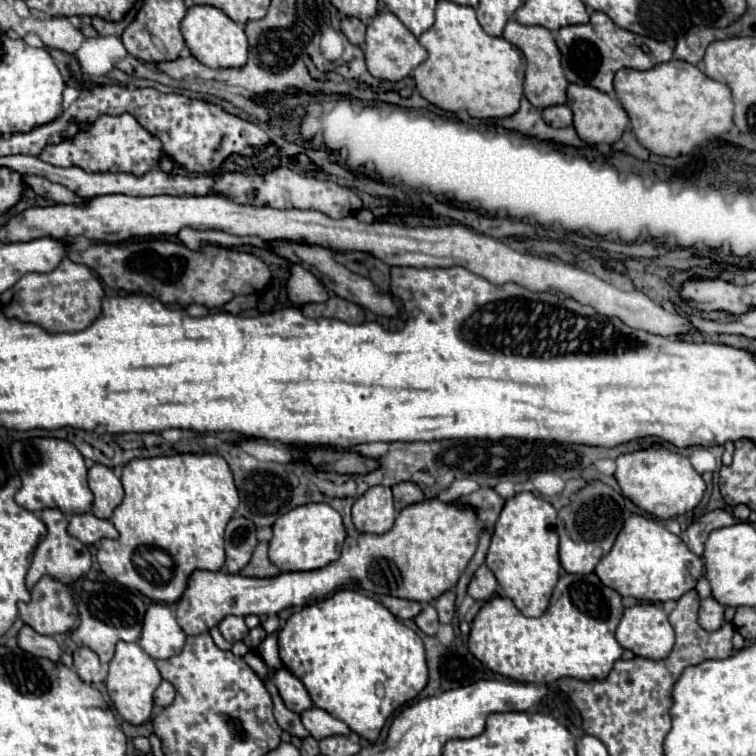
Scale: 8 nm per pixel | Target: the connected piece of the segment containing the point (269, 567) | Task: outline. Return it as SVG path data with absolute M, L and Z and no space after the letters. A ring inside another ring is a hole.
M265 541L259 543L253 553L253 559L247 563L247 567L241 573L245 577L277 577L281 571L277 565L271 563L267 551L269 551L269 545Z

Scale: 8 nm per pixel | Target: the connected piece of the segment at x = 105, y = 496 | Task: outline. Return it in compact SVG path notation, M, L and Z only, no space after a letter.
M95 463L89 469L89 489L95 495L91 513L99 519L111 519L113 511L121 505L125 497L121 481L115 477L115 473L109 467Z

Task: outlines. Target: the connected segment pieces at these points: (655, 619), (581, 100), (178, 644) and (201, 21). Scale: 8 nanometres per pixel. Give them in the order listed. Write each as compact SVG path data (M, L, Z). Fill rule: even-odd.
M653 603L625 609L615 637L623 649L651 661L665 659L675 643L675 633L667 613Z
M571 83L567 87L567 107L573 111L573 127L575 127L577 135L585 143L591 143L591 145L597 145L597 143L609 143L611 145L615 141L619 141L623 131L629 125L629 117L625 113L625 109L621 107L621 103L615 97L601 93L589 85Z
M151 603L145 613L143 633L139 637L141 649L153 659L167 659L179 655L187 635L179 627L171 609L163 603Z
M193 5L181 21L181 31L191 55L211 69L241 69L247 63L249 43L245 31L217 7Z

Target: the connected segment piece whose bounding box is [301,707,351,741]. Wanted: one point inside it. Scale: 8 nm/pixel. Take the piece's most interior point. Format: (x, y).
(319, 723)

